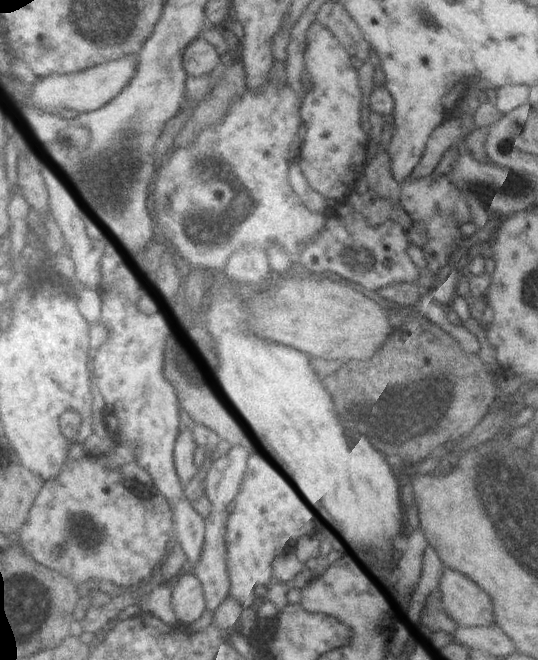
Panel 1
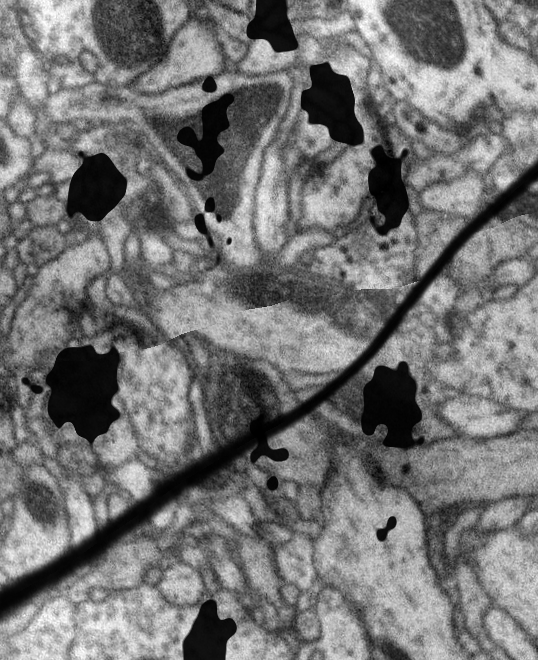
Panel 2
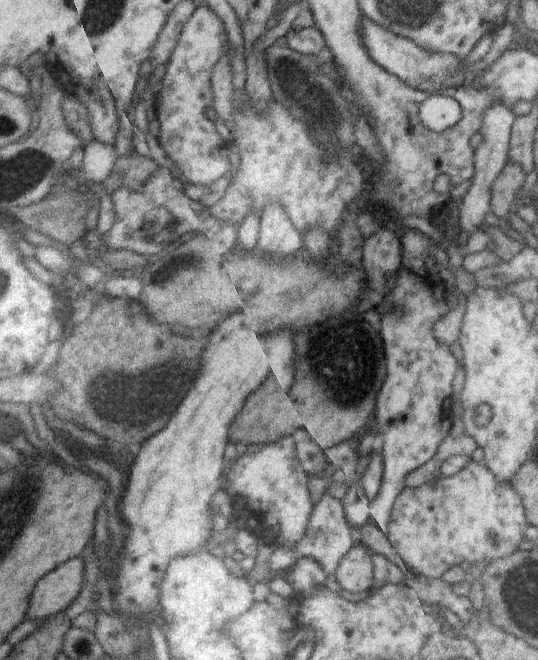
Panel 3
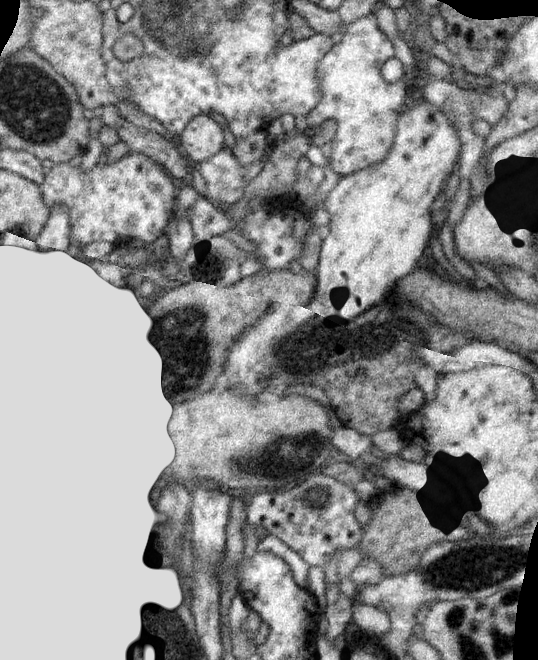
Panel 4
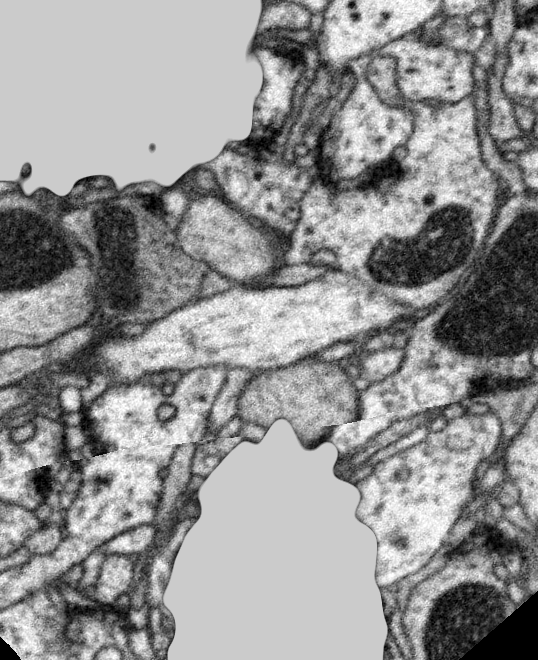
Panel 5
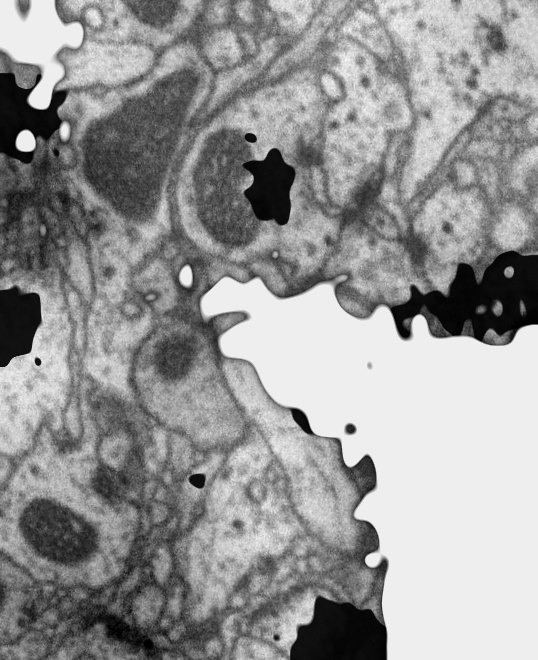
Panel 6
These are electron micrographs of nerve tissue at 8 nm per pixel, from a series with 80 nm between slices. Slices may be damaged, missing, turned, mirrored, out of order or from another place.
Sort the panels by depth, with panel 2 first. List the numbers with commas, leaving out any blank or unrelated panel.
2, 4, 3, 1, 6, 5

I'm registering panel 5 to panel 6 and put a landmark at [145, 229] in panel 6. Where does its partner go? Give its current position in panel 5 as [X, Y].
[441, 338]

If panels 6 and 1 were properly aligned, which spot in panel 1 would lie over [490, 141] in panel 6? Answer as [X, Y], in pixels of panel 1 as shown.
[475, 119]

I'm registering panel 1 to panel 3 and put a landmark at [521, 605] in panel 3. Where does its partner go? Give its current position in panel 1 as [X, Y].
[33, 613]

